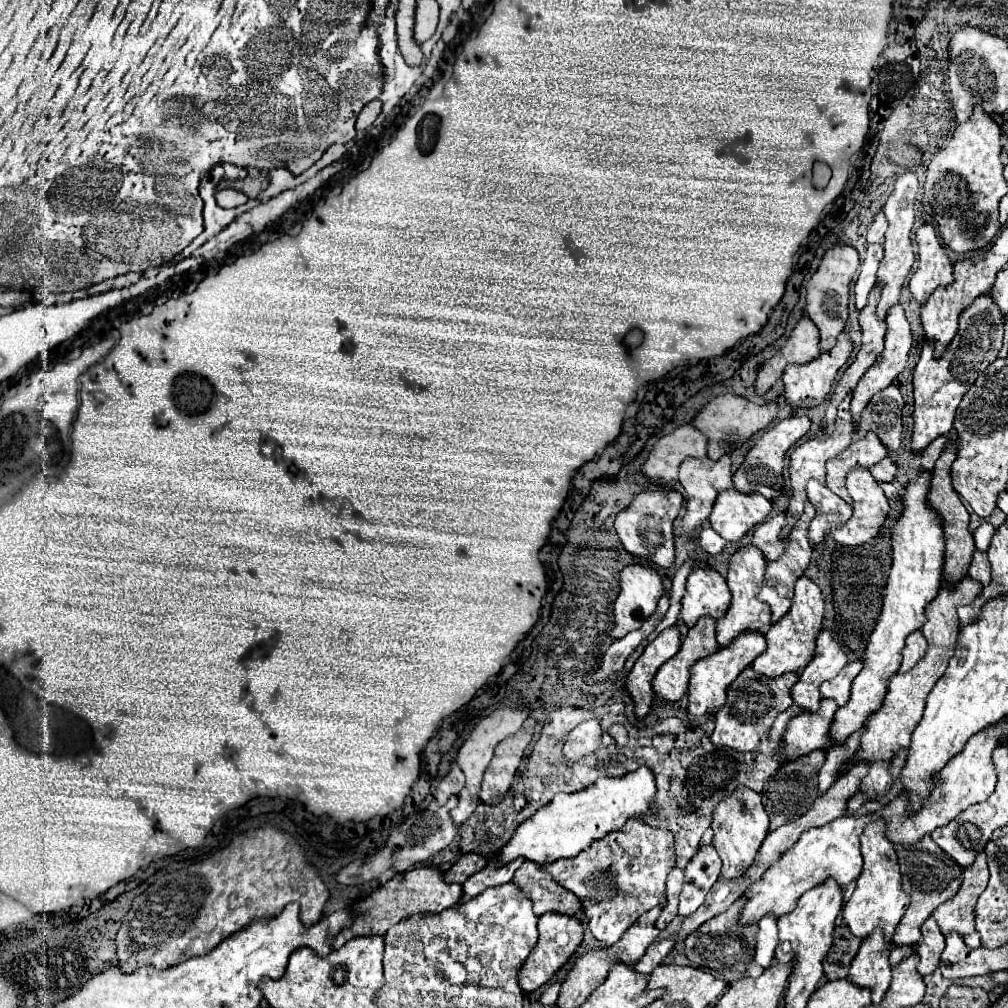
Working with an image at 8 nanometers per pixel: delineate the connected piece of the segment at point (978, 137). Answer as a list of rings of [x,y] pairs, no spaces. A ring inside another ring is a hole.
[[[977,107],[963,125],[957,125],[949,145],[941,149],[927,167],[923,207],[937,223],[943,245],[955,253],[987,247],[1001,229],[997,221],[997,207],[1001,197],[1007,193],[1007,183],[999,159],[999,139],[1001,127],[987,117],[981,107]]]

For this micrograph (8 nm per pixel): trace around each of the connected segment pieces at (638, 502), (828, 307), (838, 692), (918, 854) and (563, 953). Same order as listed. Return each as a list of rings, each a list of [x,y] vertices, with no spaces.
[[[647,489],[639,493],[633,503],[621,511],[615,519],[615,531],[627,553],[647,559],[663,569],[675,565],[675,547],[673,547],[673,521],[677,519],[683,505],[683,497],[677,491],[669,489]]]
[[[835,245],[831,247],[825,257],[821,259],[821,265],[817,273],[813,273],[811,281],[807,283],[807,305],[805,313],[807,317],[817,325],[821,339],[819,339],[819,349],[821,353],[829,351],[835,347],[839,333],[845,331],[847,323],[847,297],[849,297],[849,283],[857,271],[859,265],[859,255],[853,247],[849,245]]]
[[[853,661],[841,669],[841,673],[833,681],[821,683],[821,695],[827,699],[835,699],[839,705],[845,705],[849,701],[849,691],[855,675],[863,669],[861,661]]]
[[[925,835],[913,845],[901,845],[901,847],[895,845],[895,851],[899,855],[899,867],[901,867],[901,889],[911,897],[911,903],[905,911],[905,917],[895,929],[893,943],[915,945],[921,939],[923,921],[935,911],[937,905],[951,899],[959,891],[963,867],[957,861],[953,861],[945,851],[941,851],[929,835]]]
[[[553,913],[541,915],[537,929],[539,929],[537,947],[533,947],[533,951],[531,951],[529,959],[525,961],[525,967],[521,969],[521,975],[519,975],[521,989],[525,993],[533,993],[533,991],[541,989],[545,983],[549,983],[549,979],[553,979],[553,975],[559,969],[563,969],[563,965],[569,961],[569,957],[577,951],[577,947],[583,941],[581,921],[575,917],[569,917],[569,915],[553,915]]]

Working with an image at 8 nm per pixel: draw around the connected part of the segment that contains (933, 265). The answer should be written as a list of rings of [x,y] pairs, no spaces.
[[[921,225],[915,233],[915,241],[919,249],[919,265],[909,281],[909,291],[923,305],[937,287],[953,283],[953,265],[937,239],[933,225]]]

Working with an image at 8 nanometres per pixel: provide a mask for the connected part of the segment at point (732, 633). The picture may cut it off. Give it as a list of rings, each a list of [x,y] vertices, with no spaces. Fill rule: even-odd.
[[[753,545],[741,547],[731,557],[729,573],[725,579],[727,579],[727,585],[729,585],[733,599],[731,599],[731,607],[729,607],[727,615],[723,619],[717,619],[717,643],[719,643],[719,647],[727,647],[735,637],[739,637],[741,633],[747,633],[747,631],[757,631],[763,635],[769,631],[769,607],[765,607],[765,603],[761,603],[757,599],[757,591],[761,589],[761,583],[765,577],[765,567],[767,567],[765,557]]]

